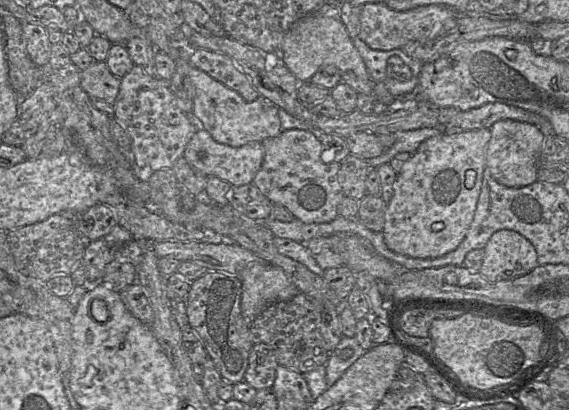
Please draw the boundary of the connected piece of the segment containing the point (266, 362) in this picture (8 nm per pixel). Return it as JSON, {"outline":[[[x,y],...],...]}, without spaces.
{"outline":[[[265,343],[254,344],[248,362],[244,381],[256,390],[271,389],[279,366],[272,347]]]}

